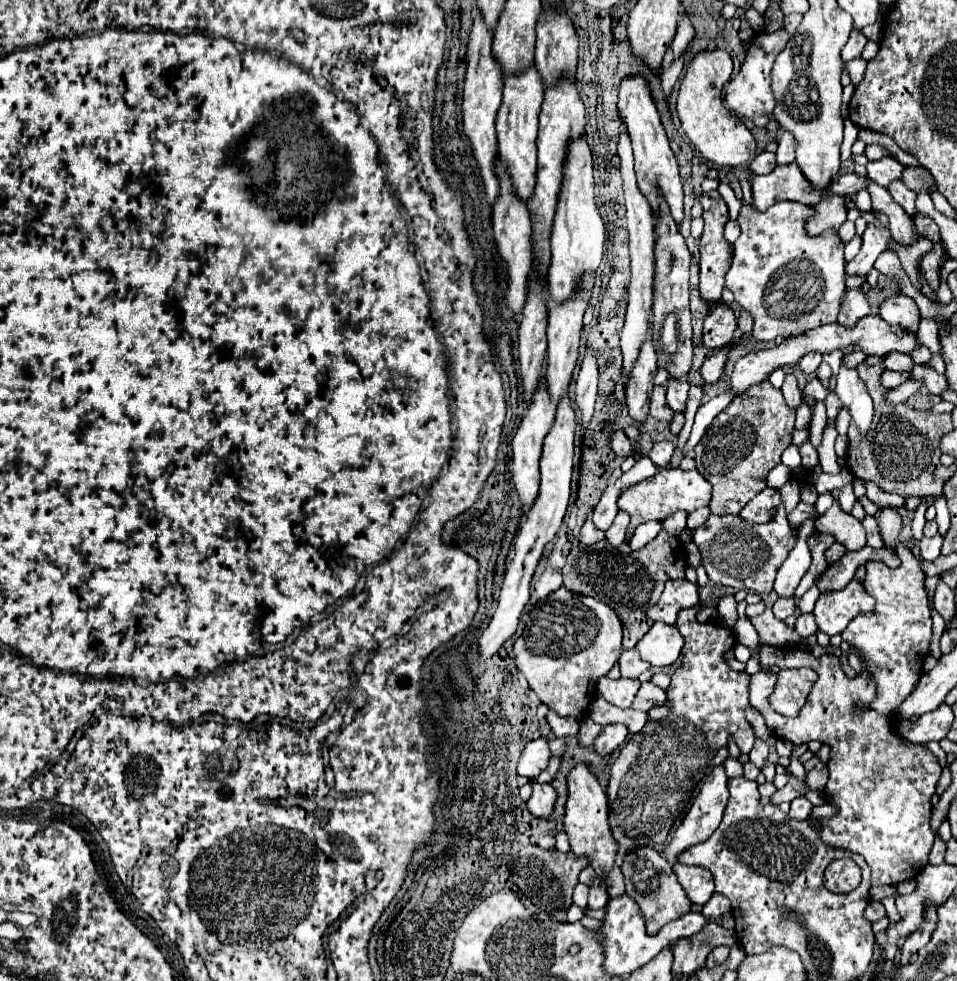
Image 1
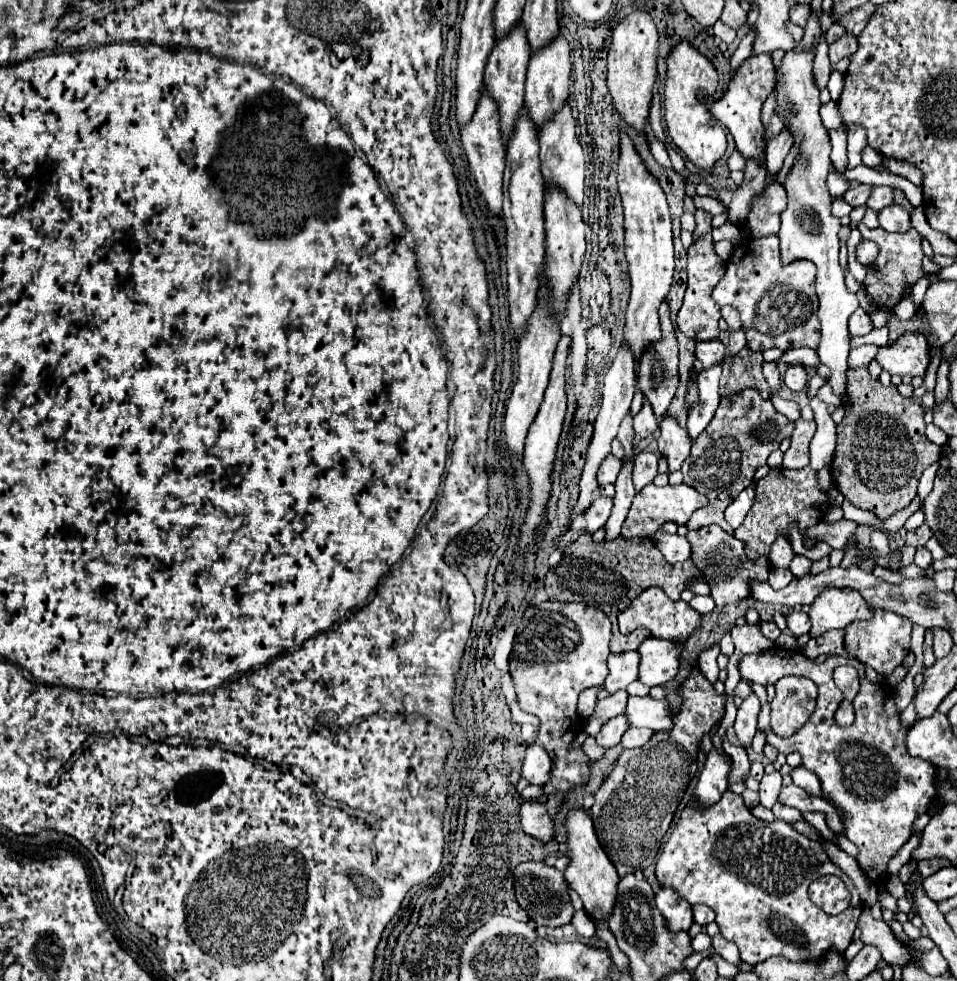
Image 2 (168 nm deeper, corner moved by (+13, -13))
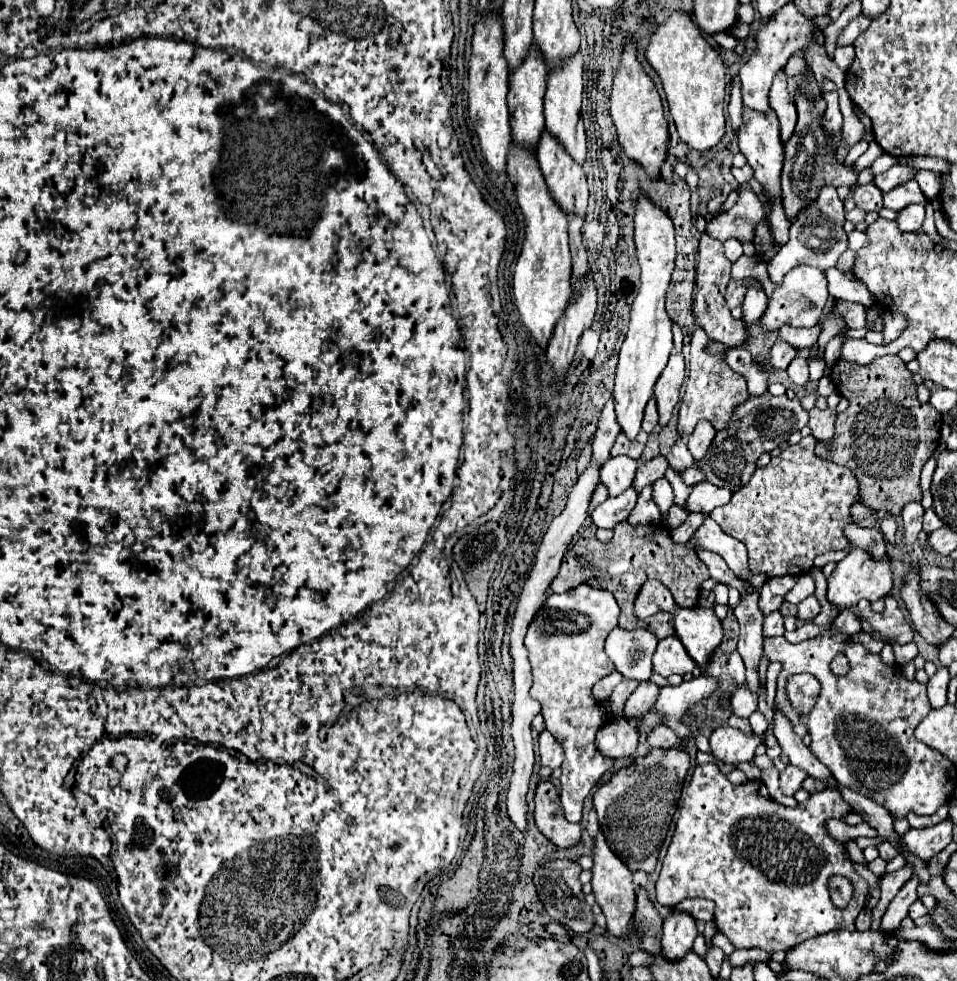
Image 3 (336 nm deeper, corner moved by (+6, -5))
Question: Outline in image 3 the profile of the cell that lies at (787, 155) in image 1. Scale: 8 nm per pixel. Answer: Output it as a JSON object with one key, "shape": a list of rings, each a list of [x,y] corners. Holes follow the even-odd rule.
{"shape":[[[784,70],[778,71],[773,80],[773,87],[769,91],[769,105],[777,113],[781,123],[781,141],[787,143],[791,139],[795,125],[797,125],[797,111],[791,95],[787,93],[787,81],[785,81]]]}

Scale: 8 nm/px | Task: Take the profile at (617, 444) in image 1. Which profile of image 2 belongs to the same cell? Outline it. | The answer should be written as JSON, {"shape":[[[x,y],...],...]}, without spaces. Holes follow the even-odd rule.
{"shape":[[[608,455],[608,457],[602,461],[600,469],[598,469],[598,483],[600,483],[600,485],[616,483],[616,477],[618,477],[620,469],[622,469],[622,461],[616,459],[614,455]]]}

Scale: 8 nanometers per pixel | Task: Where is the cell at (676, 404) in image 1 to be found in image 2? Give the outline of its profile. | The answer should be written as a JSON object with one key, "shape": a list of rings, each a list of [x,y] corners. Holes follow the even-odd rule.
{"shape":[[[664,417],[660,423],[658,447],[660,447],[662,457],[668,463],[668,471],[678,471],[681,469],[682,463],[686,461],[686,457],[690,455],[692,441],[688,439],[688,433],[678,427],[676,419]]]}

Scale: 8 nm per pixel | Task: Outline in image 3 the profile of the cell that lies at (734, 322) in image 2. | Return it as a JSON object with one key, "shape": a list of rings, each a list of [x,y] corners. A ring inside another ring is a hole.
{"shape":[[[735,279],[729,281],[729,285],[727,285],[727,293],[725,293],[725,299],[727,299],[729,309],[741,307],[743,297],[745,297],[745,291],[747,291],[747,287],[745,287],[741,281],[735,281]]]}

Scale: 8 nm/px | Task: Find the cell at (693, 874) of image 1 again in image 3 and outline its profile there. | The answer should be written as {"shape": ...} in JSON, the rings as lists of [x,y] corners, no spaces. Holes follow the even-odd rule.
{"shape":[[[669,911],[663,923],[663,957],[665,959],[681,959],[691,947],[697,937],[697,923],[691,915],[683,911]]]}

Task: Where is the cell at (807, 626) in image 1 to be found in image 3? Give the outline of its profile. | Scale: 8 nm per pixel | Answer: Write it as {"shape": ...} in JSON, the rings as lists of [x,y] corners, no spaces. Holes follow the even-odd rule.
{"shape":[[[809,595],[807,599],[803,599],[799,605],[797,605],[797,619],[803,621],[803,623],[811,623],[817,615],[819,615],[821,607],[819,607],[819,601],[815,599],[815,595]]]}

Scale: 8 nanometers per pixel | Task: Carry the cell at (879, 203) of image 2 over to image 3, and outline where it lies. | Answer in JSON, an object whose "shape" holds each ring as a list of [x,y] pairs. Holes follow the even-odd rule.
{"shape":[[[907,181],[907,183],[883,193],[883,199],[885,199],[885,207],[893,209],[893,211],[901,211],[903,207],[907,207],[911,203],[919,203],[919,205],[929,203],[929,199],[919,189],[917,181]]]}

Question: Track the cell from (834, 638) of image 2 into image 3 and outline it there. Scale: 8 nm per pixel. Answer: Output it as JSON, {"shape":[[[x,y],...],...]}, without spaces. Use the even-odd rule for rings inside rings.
{"shape":[[[841,611],[839,617],[833,621],[831,629],[845,633],[845,635],[853,635],[853,633],[861,631],[861,621],[857,619],[857,615],[853,611]]]}

